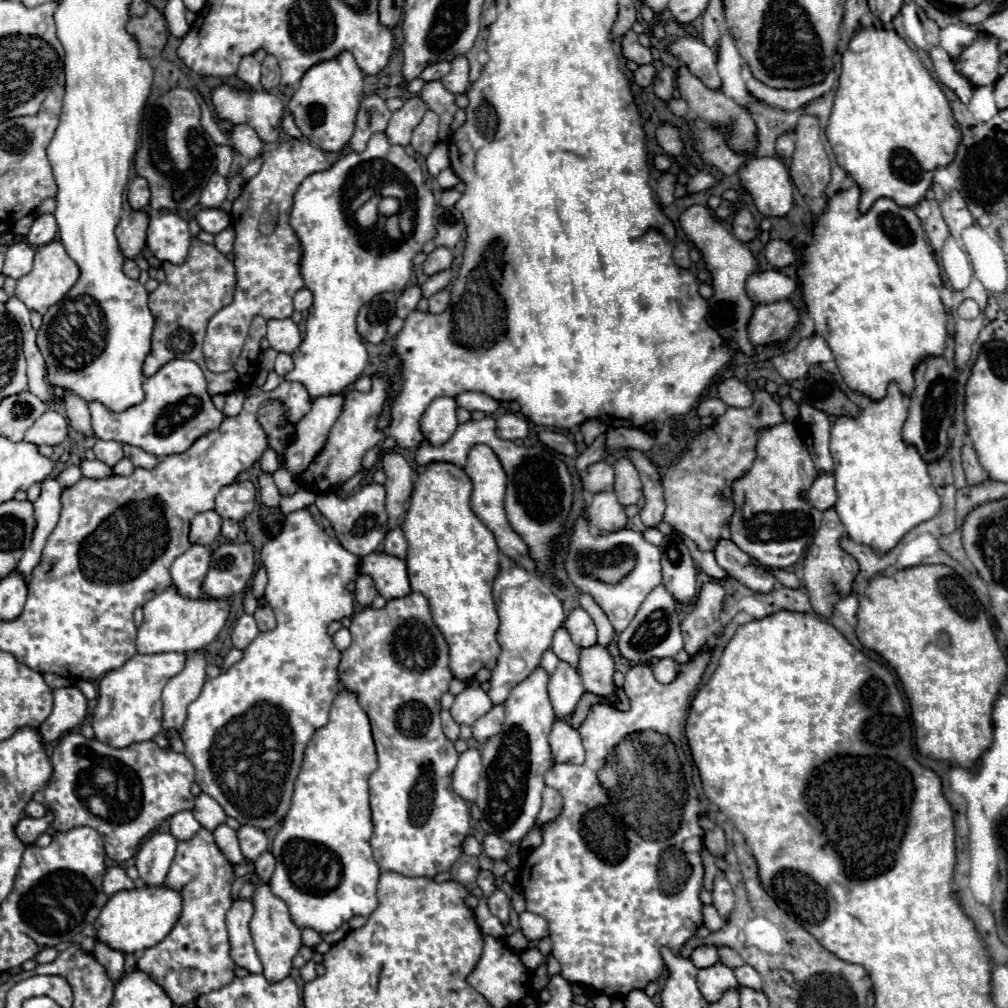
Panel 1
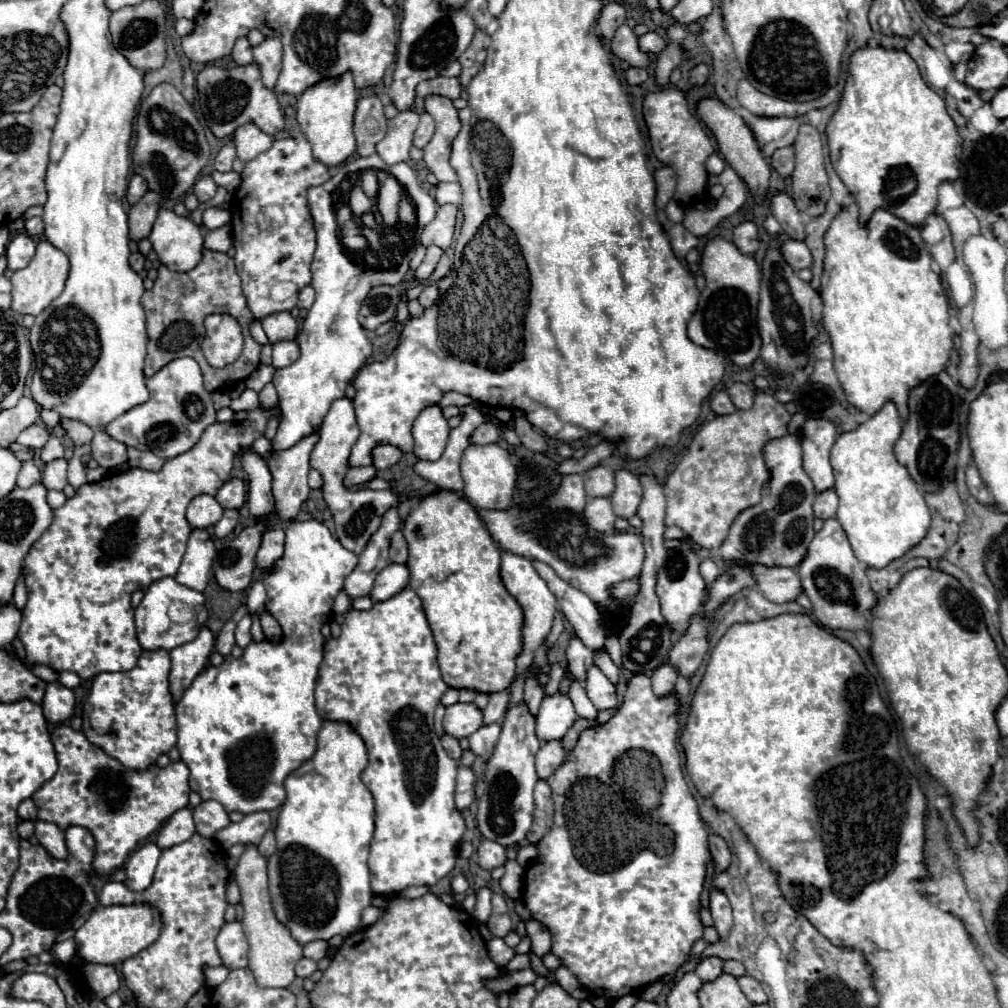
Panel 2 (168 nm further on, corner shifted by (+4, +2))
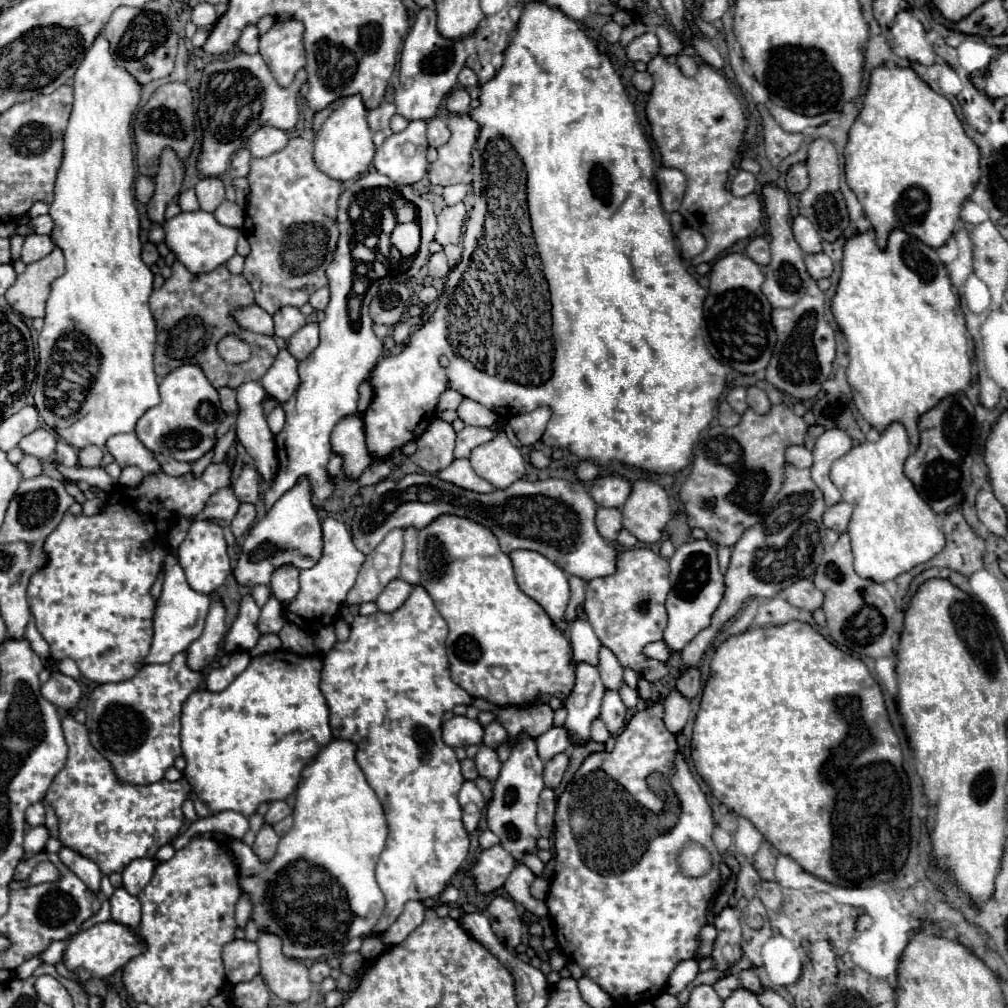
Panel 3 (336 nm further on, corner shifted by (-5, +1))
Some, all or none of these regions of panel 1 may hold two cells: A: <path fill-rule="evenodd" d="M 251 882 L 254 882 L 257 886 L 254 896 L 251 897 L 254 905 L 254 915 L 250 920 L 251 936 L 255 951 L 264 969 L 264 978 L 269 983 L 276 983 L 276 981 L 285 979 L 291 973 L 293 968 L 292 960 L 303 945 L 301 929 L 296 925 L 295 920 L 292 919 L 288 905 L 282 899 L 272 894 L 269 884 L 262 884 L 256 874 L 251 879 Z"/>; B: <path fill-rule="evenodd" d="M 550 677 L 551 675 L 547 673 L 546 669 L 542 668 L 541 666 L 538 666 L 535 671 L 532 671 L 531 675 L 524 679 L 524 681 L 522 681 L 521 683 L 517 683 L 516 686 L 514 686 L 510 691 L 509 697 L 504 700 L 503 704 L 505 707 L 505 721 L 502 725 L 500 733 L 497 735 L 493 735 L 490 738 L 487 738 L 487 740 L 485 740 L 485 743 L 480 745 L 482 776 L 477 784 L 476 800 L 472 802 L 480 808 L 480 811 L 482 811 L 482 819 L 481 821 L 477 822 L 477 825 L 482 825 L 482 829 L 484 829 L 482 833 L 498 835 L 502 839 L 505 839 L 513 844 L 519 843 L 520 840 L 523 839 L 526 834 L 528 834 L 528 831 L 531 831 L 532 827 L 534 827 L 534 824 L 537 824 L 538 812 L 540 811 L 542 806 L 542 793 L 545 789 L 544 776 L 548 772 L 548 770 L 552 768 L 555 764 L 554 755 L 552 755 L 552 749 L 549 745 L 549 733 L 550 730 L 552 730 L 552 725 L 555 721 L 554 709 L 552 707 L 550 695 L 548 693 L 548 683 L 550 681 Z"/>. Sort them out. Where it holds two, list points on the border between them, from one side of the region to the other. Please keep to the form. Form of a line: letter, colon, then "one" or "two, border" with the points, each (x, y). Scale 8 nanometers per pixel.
A: one
B: one

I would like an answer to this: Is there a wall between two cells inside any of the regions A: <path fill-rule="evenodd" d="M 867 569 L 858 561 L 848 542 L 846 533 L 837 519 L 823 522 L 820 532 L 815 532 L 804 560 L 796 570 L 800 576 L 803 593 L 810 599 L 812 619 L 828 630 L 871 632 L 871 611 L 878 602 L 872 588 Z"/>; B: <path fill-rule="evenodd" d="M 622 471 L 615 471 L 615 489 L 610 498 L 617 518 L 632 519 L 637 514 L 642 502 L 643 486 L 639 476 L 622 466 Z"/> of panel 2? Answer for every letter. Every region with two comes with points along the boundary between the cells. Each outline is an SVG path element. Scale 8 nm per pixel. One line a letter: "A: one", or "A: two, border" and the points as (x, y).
A: one
B: one

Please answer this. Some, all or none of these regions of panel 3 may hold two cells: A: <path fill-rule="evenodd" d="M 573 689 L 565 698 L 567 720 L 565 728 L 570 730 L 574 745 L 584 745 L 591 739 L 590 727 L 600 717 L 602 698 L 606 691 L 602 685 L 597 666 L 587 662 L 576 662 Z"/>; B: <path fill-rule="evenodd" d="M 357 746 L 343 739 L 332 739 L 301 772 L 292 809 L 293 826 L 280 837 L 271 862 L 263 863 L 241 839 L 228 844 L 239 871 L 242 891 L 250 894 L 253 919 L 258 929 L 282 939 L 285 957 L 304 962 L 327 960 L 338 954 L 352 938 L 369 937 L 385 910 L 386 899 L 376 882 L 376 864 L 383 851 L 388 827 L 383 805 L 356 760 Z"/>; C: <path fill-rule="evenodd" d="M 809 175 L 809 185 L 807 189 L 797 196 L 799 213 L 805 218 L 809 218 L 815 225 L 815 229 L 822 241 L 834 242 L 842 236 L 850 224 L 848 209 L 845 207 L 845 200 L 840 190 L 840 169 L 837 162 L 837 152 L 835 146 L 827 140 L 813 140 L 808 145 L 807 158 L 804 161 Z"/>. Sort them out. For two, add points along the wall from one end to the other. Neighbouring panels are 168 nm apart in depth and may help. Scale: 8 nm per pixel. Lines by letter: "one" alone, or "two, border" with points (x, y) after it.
A: one
B: one
C: one

